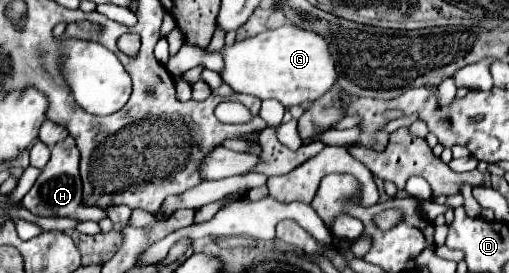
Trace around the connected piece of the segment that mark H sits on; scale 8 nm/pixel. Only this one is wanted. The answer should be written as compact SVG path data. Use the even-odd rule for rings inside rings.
M71 135L51 149L49 163L43 167L43 171L41 171L39 179L35 181L35 185L31 187L31 191L23 197L21 205L39 217L69 217L69 219L77 219L77 221L87 221L87 219L99 221L99 219L107 217L103 213L103 209L83 205L83 185L81 185L81 177L79 177L79 151L77 151L75 139Z

